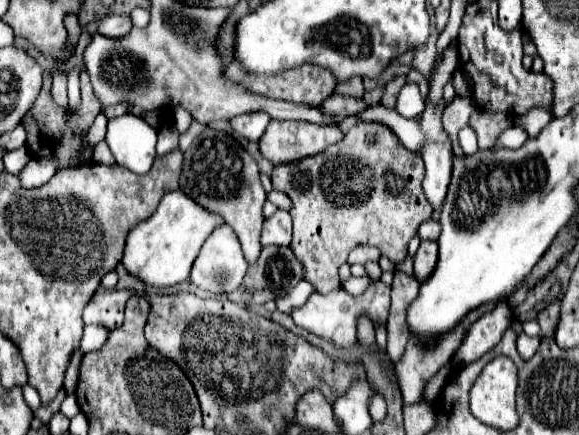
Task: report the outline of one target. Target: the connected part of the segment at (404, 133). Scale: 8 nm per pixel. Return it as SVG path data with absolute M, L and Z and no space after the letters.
M429 96L425 98L425 110L423 110L423 116L417 116L413 120L409 118L403 118L399 116L395 110L389 110L385 106L375 106L375 108L367 108L359 114L355 114L355 118L363 120L363 122L379 122L379 124L385 124L389 130L395 132L395 136L401 140L401 144L411 150L411 152L417 152L423 156L423 162L425 162L425 180L423 180L423 190L425 190L425 196L427 200L433 204L433 208L439 208L445 200L445 194L447 194L447 186L449 186L449 180L451 180L451 172L453 172L453 146L451 146L451 138L449 134L445 132L443 128L443 122L441 122L441 114L443 110L451 104L453 100L445 100L441 98L439 104L433 104L429 99Z

